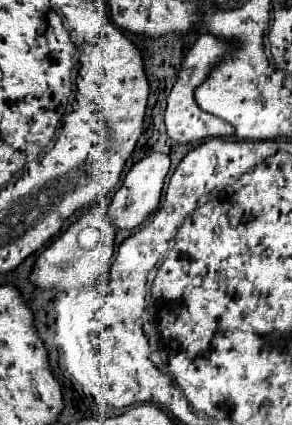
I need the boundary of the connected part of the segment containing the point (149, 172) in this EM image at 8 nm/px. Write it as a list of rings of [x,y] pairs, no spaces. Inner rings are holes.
[[[151,154],[147,158],[143,158],[141,162],[137,162],[125,176],[123,180],[123,186],[115,192],[111,204],[109,204],[109,210],[107,210],[107,218],[111,220],[111,224],[115,226],[115,230],[131,230],[131,228],[137,228],[139,224],[143,224],[151,212],[159,206],[159,200],[161,200],[161,190],[163,190],[163,182],[165,182],[165,176],[169,172],[169,156],[165,154]]]

